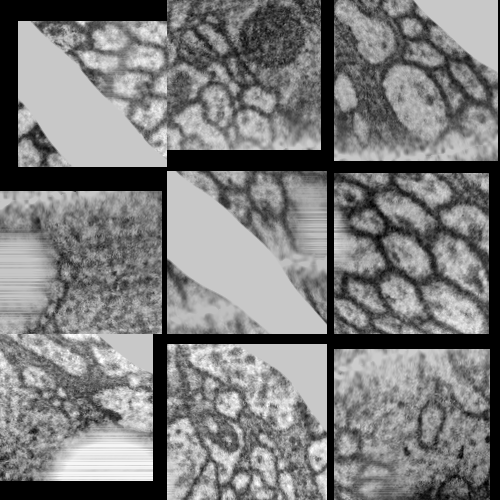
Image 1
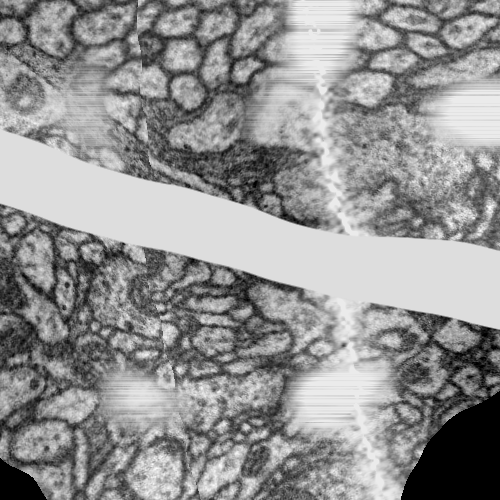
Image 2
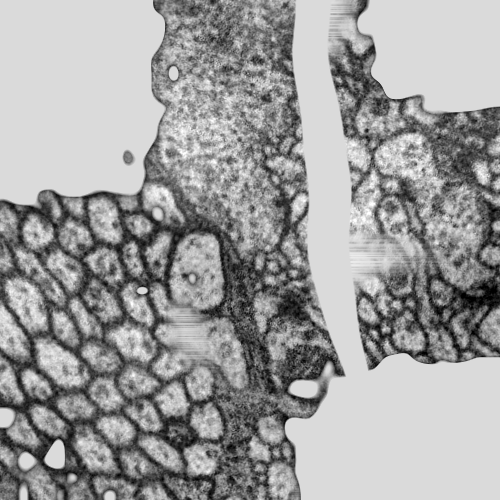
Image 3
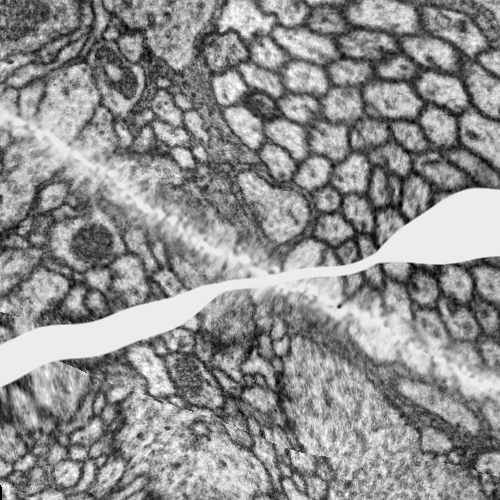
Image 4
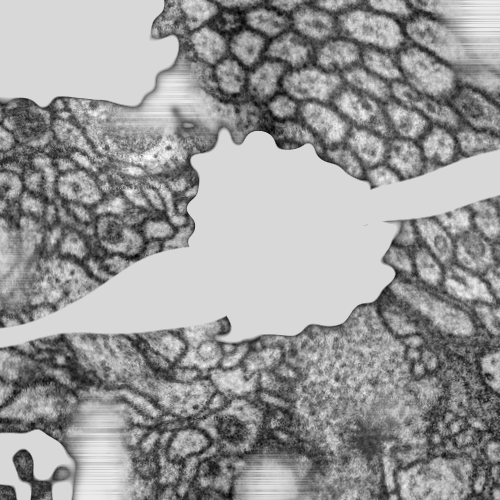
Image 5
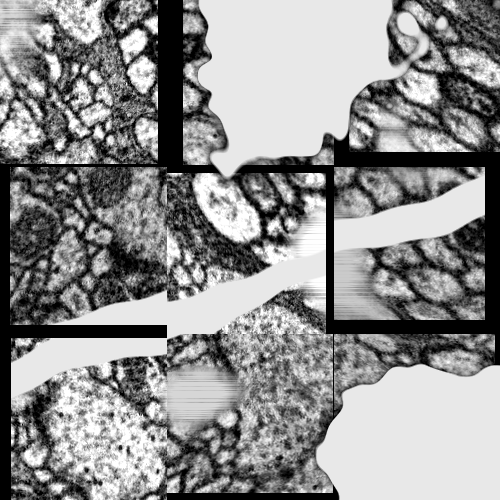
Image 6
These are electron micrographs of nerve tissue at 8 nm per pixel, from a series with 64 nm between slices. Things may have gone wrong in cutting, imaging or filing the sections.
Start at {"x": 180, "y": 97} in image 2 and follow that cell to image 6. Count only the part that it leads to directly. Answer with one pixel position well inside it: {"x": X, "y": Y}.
{"x": 189, "y": 99}

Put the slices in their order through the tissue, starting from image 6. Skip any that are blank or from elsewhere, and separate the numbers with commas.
6, 4, 1, 3, 5, 2

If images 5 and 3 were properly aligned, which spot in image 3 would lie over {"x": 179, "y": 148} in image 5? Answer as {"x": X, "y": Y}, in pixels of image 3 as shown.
{"x": 271, "y": 338}

